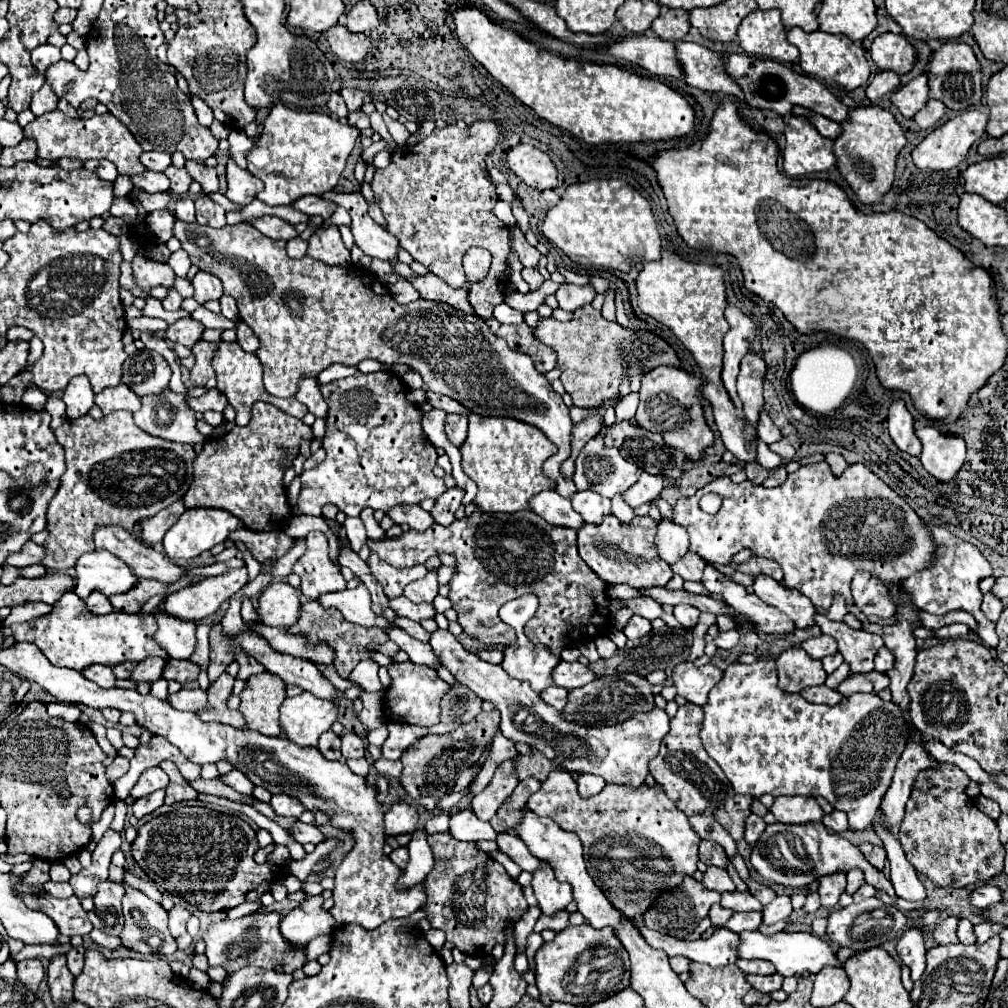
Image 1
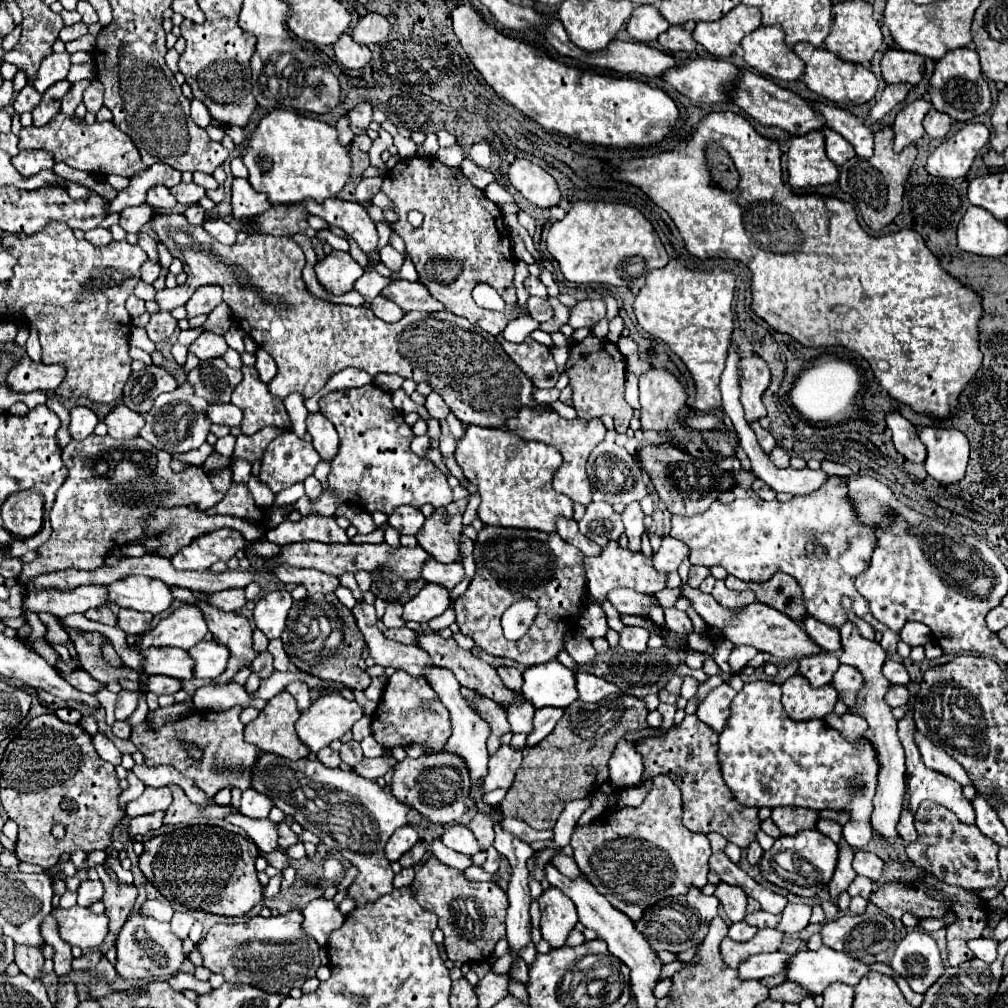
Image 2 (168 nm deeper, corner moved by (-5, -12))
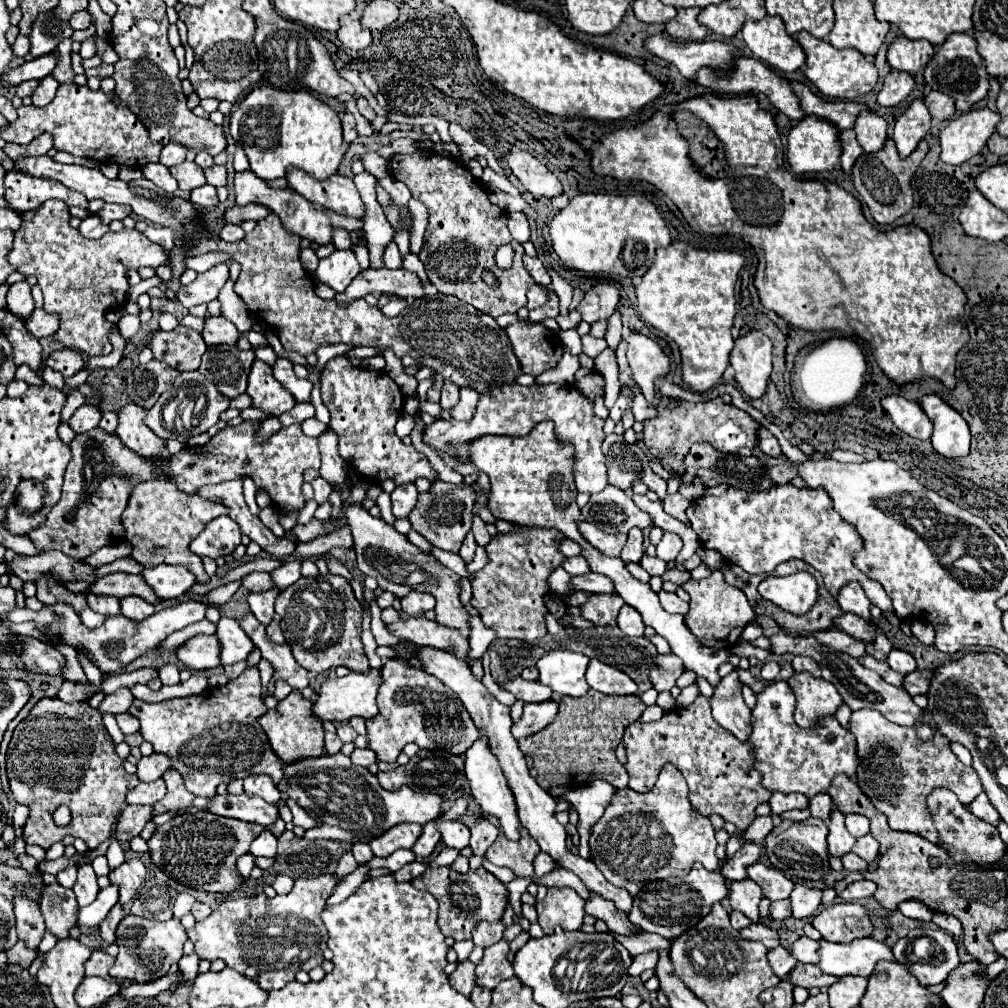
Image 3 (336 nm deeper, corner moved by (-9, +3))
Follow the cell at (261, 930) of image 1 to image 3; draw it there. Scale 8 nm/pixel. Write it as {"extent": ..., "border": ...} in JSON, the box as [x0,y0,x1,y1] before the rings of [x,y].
{"extent":[188,874,338,990],"border":[[[332,874],[318,876],[318,878],[300,878],[294,882],[292,892],[286,896],[268,898],[264,892],[260,892],[250,898],[226,900],[206,920],[196,922],[196,926],[188,930],[188,938],[194,942],[200,958],[206,958],[206,960],[222,958],[226,966],[252,978],[264,990],[278,990],[286,986],[286,982],[292,982],[298,970],[310,972],[314,966],[322,964],[324,960],[322,952],[326,948],[328,930],[320,918],[320,912],[324,910],[324,902],[332,894],[332,888],[336,882],[338,880]]]}

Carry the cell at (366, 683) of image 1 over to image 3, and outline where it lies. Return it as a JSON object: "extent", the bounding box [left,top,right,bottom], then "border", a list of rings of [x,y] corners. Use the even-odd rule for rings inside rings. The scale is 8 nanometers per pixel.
{"extent":[128,674,282,796],"border":[[[260,674],[256,682],[258,692],[256,686],[254,692],[250,692],[250,686],[246,686],[246,690],[230,686],[158,704],[134,700],[128,712],[140,720],[140,732],[144,740],[154,746],[154,752],[164,752],[174,758],[174,768],[184,776],[186,788],[196,796],[216,796],[218,784],[252,774],[268,774],[278,784],[282,780],[282,762],[272,752],[270,742],[256,720],[266,712],[266,706],[260,700]],[[196,740],[200,756],[196,756]]]}

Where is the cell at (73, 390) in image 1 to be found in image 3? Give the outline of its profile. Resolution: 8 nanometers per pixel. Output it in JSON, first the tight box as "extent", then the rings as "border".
{"extent":[68,404,100,434],"border":[[[82,404],[74,414],[72,418],[68,420],[70,428],[76,432],[76,434],[82,434],[82,432],[88,432],[90,428],[96,428],[98,422],[100,422],[100,408],[94,408],[92,404]]]}

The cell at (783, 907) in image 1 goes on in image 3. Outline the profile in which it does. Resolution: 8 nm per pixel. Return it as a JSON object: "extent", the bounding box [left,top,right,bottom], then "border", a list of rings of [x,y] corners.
{"extent":[792,884,822,918],"border":[[[796,884],[792,890],[792,916],[794,918],[808,918],[816,912],[816,908],[820,906],[820,898],[822,898],[822,890],[816,888],[808,888],[804,884]]]}

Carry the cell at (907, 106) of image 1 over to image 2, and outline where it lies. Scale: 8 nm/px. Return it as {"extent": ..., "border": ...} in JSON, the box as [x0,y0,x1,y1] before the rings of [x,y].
{"extent":[894,99,932,153],"border":[[[916,99],[914,103],[906,105],[894,121],[894,151],[900,153],[904,147],[914,145],[924,135],[922,119],[930,111],[932,103],[926,99]]]}

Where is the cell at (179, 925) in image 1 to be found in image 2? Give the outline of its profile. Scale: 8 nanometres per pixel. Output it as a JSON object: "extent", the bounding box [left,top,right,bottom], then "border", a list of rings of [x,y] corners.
{"extent":[172,913,194,939],"border":[[[174,913],[174,917],[172,917],[172,931],[180,939],[188,937],[188,931],[190,931],[192,925],[194,925],[194,917],[192,915],[188,915],[188,913]]]}

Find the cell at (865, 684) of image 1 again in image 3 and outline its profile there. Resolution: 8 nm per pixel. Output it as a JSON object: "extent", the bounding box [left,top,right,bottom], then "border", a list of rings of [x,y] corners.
{"extent":[904,670,934,696],"border":[[[916,670],[916,672],[910,672],[910,674],[904,676],[904,688],[908,690],[910,696],[926,694],[932,676],[934,676],[932,670]]]}

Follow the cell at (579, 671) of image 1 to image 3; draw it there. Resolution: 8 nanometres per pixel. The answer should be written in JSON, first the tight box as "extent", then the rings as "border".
{"extent":[586,658,638,694],"border":[[[592,658],[588,664],[586,680],[588,680],[590,688],[604,692],[604,694],[638,694],[636,682],[628,674],[624,674],[618,668],[608,666],[596,658]]]}

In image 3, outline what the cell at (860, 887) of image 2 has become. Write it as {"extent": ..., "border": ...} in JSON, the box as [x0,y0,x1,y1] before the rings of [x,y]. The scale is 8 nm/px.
{"extent":[842,852,868,874],"border":[[[852,852],[846,854],[846,856],[842,856],[842,864],[844,864],[844,868],[848,872],[858,872],[858,874],[866,874],[868,872],[868,864],[860,856],[856,856]]]}

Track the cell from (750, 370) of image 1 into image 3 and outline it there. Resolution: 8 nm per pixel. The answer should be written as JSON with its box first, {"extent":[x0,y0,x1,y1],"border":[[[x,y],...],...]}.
{"extent":[730,330,772,398],"border":[[[754,330],[736,340],[730,352],[730,364],[736,370],[736,382],[748,398],[762,398],[772,372],[772,342],[766,334]]]}

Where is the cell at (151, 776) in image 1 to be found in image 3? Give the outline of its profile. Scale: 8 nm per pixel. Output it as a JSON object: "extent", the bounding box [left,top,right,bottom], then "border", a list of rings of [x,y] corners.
{"extent":[126,780,166,804],"border":[[[154,780],[154,782],[140,782],[134,790],[128,792],[126,802],[128,804],[156,804],[158,800],[162,800],[166,794],[166,784],[164,780]]]}

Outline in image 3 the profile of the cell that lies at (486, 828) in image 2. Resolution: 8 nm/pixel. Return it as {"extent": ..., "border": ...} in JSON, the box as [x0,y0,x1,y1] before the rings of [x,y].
{"extent":[470,818,500,854],"border":[[[480,818],[470,830],[470,848],[474,850],[474,854],[486,854],[486,850],[494,844],[500,834],[500,830],[488,818]]]}

